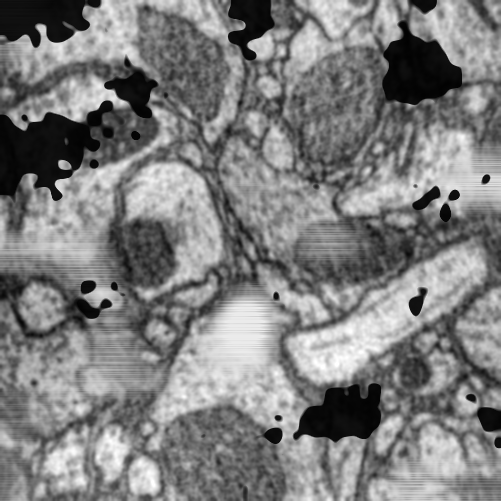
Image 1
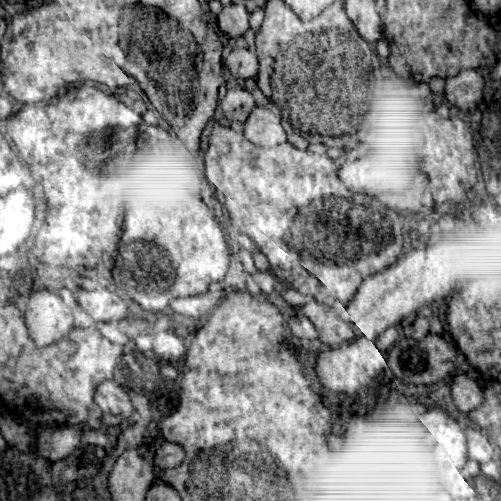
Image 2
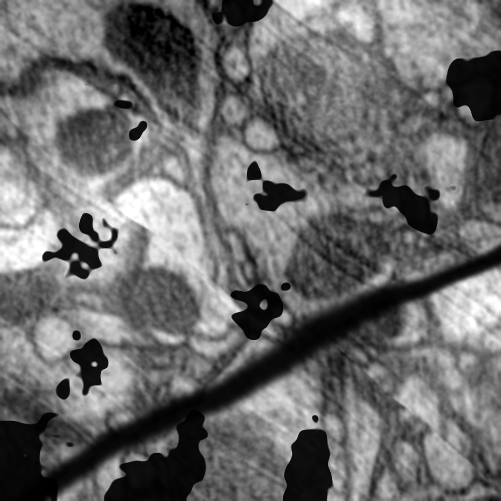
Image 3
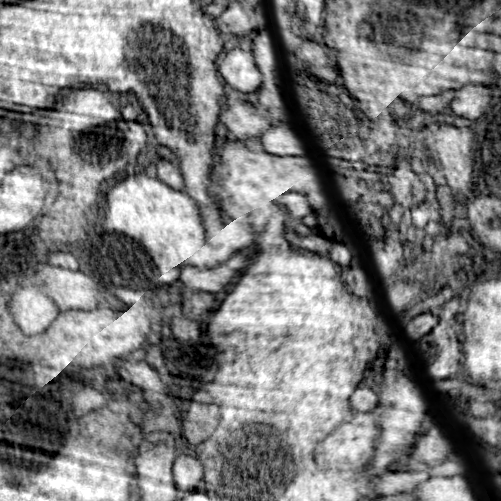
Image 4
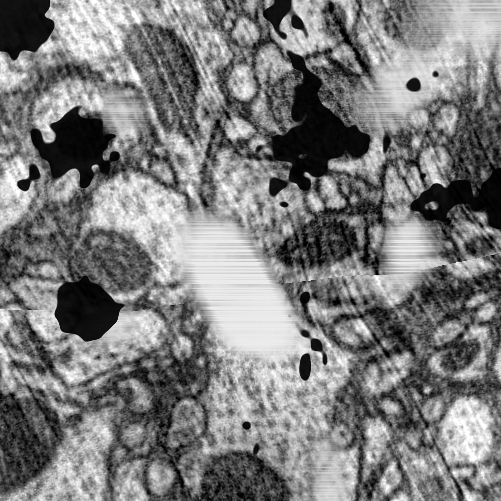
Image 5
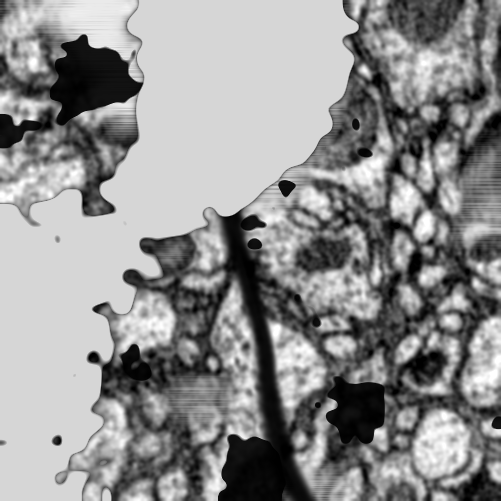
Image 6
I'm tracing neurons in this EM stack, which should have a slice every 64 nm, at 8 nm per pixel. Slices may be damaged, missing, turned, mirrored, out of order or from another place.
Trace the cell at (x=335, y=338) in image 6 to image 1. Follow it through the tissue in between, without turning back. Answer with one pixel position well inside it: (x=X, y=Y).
(x=271, y=276)

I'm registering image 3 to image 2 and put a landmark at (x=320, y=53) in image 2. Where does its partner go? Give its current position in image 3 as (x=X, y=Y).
(x=309, y=56)

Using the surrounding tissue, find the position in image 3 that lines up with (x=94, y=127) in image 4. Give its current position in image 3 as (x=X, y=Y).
(x=85, y=119)

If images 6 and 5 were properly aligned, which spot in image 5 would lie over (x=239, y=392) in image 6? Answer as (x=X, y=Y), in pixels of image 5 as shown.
(x=226, y=393)

